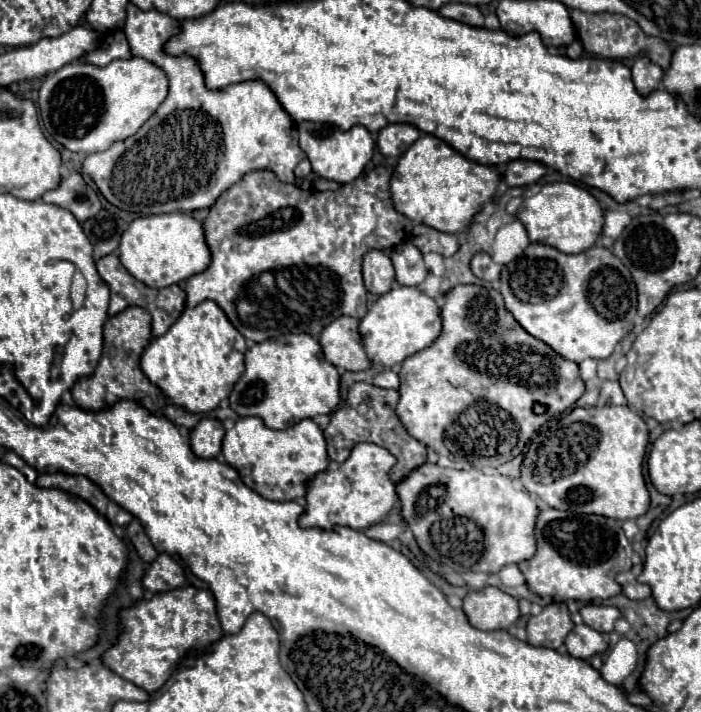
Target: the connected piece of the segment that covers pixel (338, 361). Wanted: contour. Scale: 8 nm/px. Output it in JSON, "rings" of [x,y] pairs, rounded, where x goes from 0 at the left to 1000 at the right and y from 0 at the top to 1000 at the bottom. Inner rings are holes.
{"rings":[[[486,445],[469,454],[469,459],[455,471],[455,485],[464,507],[475,510],[486,521],[515,521],[529,513],[512,482],[509,448],[504,445]]]}

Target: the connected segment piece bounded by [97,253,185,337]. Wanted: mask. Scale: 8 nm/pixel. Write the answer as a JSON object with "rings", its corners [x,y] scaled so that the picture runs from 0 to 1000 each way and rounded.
{"rings":[[[155,355],[147,364],[138,367],[138,381],[144,386],[144,392],[155,400],[158,406],[158,426],[155,426],[155,445],[167,442],[170,437],[175,437],[184,428],[195,428],[204,431],[207,437],[213,437],[213,442],[218,445],[218,473],[233,471],[261,440],[264,434],[264,409],[255,400],[241,400],[233,406],[215,406],[210,400],[204,400],[201,395],[195,395],[190,386],[184,386],[184,381],[173,372],[170,358],[167,355]]]}

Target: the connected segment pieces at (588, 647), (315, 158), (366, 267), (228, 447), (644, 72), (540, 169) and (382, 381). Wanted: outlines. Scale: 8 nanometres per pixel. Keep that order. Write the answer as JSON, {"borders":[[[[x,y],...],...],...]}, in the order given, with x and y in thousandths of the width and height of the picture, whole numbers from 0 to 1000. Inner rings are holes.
{"borders":[[[[820,878],[806,897],[806,909],[820,926],[843,926],[846,920],[863,917],[869,912],[860,892],[840,878]]],[[[429,170],[424,176],[424,187],[427,187],[427,204],[429,209],[435,212],[444,235],[447,235],[447,243],[461,249],[461,251],[472,251],[472,254],[481,254],[486,260],[492,257],[501,257],[506,254],[521,232],[529,226],[532,221],[532,192],[529,187],[515,178],[515,176],[506,176],[501,178],[498,184],[486,184],[481,176],[475,173],[447,173],[447,170]]],[[[532,350],[518,358],[518,392],[521,392],[521,403],[535,414],[546,414],[558,406],[563,381],[549,353]]],[[[344,586],[318,617],[318,645],[330,653],[347,678],[369,695],[389,704],[415,704],[435,695],[435,678],[455,662],[469,656],[461,605],[444,591],[432,588],[409,603],[384,603],[369,586]]],[[[923,77],[909,80],[900,100],[903,100],[903,117],[912,131],[926,131],[943,119],[946,97],[937,88],[932,88]]],[[[738,223],[729,226],[718,240],[718,257],[726,263],[746,263],[755,257],[763,257],[772,246],[777,246],[777,232],[766,226],[749,226]]],[[[549,518],[532,529],[532,541],[546,544],[546,546],[569,546],[569,529],[563,521]]]]}

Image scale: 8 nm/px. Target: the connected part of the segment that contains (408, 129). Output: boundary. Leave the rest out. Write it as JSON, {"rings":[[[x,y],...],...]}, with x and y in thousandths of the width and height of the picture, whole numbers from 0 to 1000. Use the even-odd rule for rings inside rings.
{"rings":[[[563,173],[563,176],[552,176],[541,184],[538,192],[538,206],[549,221],[566,223],[572,221],[598,192],[598,181],[581,173]]]}

